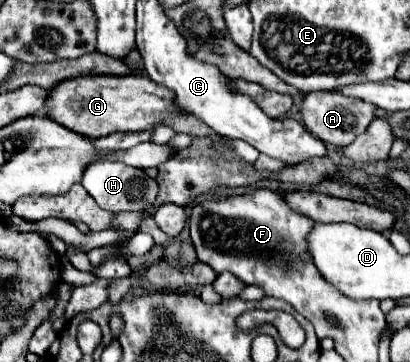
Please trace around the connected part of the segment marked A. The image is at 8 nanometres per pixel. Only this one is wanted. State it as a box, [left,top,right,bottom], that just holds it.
[301,92,377,146]

